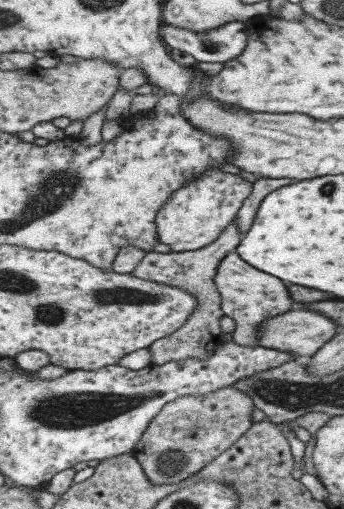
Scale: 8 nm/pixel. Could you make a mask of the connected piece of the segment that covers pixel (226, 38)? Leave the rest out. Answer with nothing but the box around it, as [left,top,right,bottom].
[159,21,247,63]

